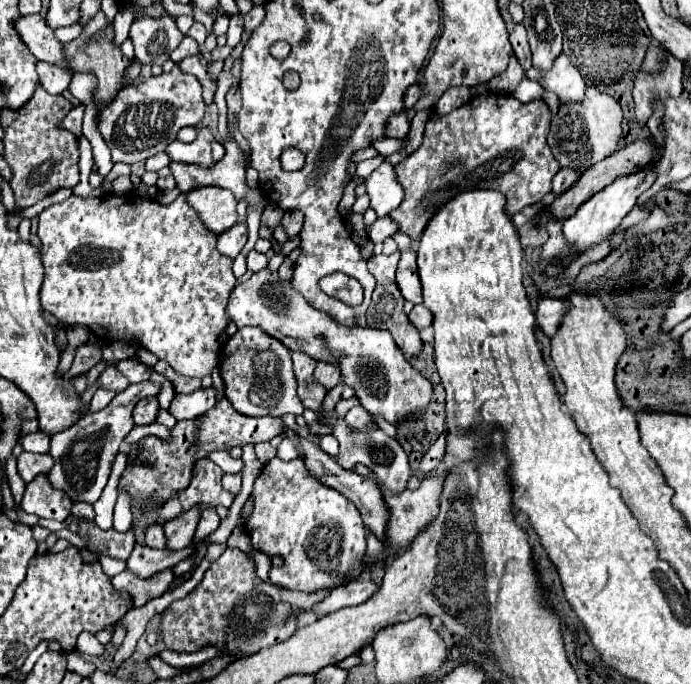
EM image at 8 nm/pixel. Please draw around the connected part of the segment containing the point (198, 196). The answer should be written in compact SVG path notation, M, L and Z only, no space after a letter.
M205 186L191 190L187 202L197 210L203 224L215 234L223 234L237 224L237 202L229 190Z

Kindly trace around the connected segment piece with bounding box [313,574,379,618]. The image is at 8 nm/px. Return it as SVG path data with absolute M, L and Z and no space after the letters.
M361 576L361 580L347 582L343 586L337 586L333 592L329 592L321 602L313 606L313 612L321 618L325 614L331 614L335 610L347 608L347 606L357 606L369 600L375 592L379 590L379 584L371 580L371 576Z

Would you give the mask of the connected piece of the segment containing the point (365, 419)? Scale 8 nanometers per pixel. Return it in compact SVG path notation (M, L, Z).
M355 406L355 408L351 408L351 410L347 412L347 422L351 422L351 426L357 428L357 432L361 432L361 430L371 430L371 428L375 430L377 424L373 424L369 416L371 416L371 414L365 412L361 406Z

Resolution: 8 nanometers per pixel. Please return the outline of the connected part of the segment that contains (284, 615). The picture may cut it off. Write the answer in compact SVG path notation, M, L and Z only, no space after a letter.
M227 548L205 572L203 582L183 600L173 602L161 618L165 646L175 652L197 652L203 646L239 650L243 656L285 642L297 630L291 604L281 602L279 586L255 576L251 560L237 548Z

